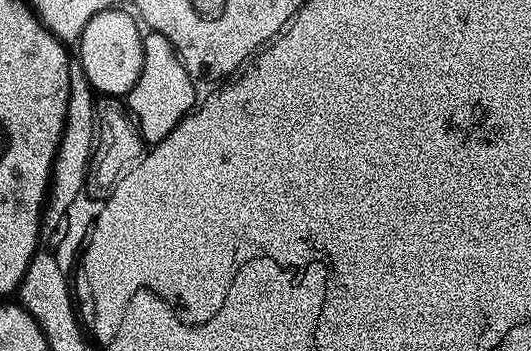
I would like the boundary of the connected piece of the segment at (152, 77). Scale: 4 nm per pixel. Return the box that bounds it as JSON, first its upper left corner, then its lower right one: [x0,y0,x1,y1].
[128,31,199,146]

